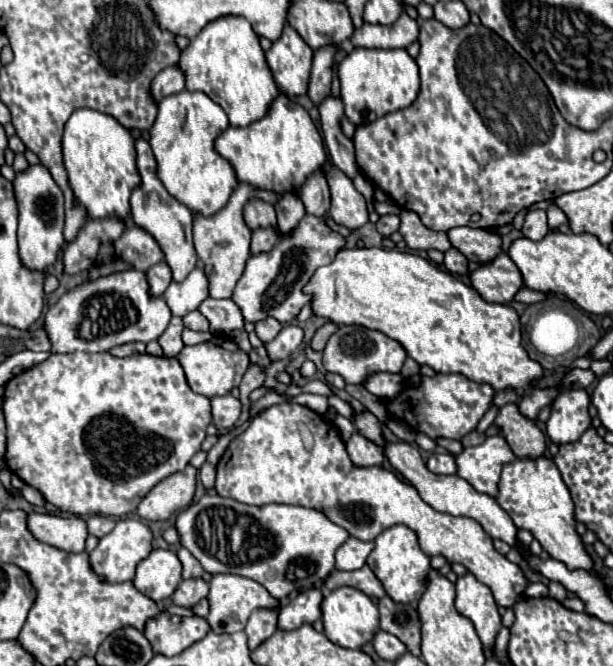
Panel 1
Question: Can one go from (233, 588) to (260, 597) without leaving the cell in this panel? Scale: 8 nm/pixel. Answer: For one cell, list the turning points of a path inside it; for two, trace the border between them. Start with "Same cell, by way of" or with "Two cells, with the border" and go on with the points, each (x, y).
Same cell, by way of (247, 584), (256, 588), (262, 596)

